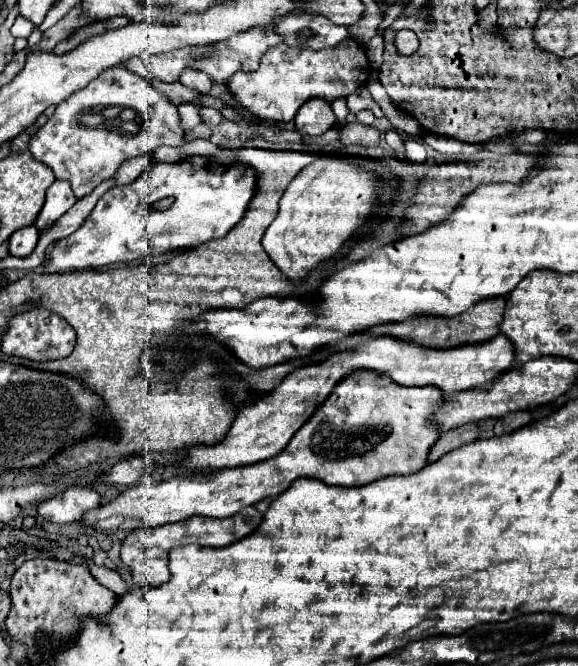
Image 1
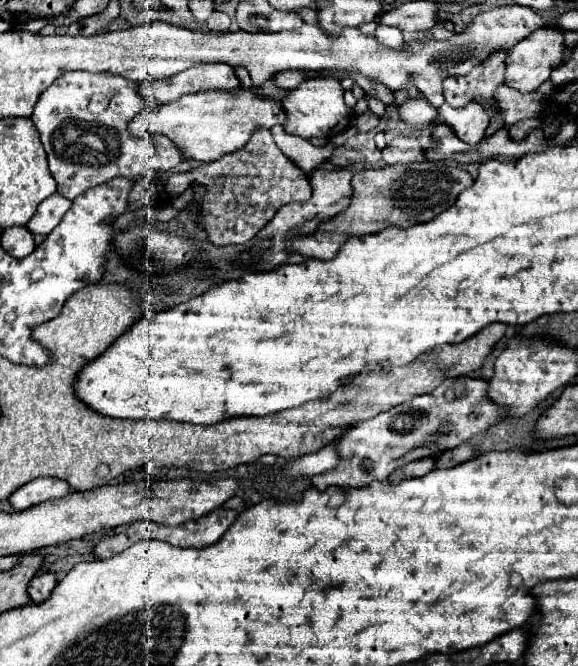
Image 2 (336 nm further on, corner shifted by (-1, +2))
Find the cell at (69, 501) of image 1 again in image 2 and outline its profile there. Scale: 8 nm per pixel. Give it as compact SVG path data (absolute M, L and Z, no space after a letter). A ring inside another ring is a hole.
M45 477L45 479L33 479L29 483L25 483L23 487L19 487L11 497L9 503L13 505L15 511L25 511L29 507L35 507L43 501L53 501L53 499L61 499L67 497L71 493L69 485L61 479L53 479L53 477Z

